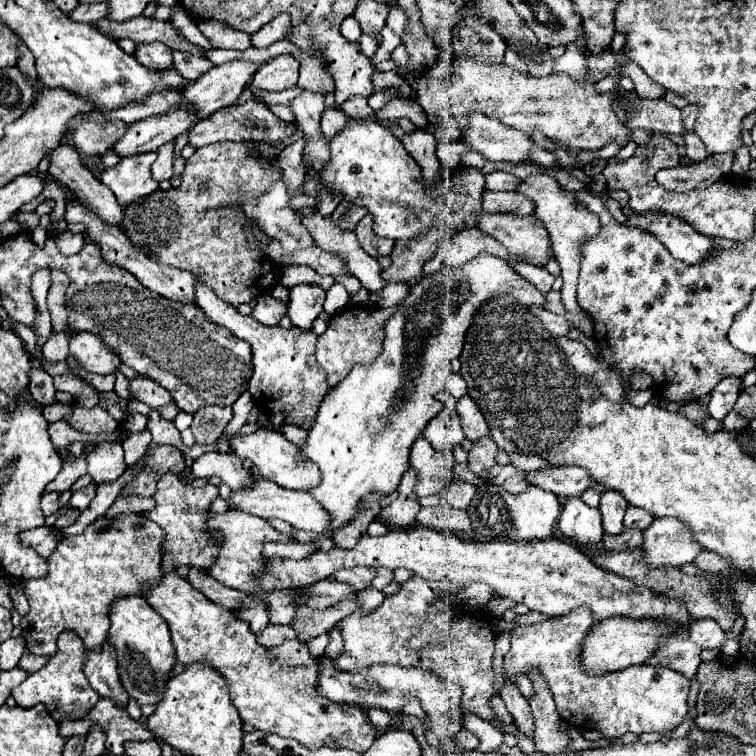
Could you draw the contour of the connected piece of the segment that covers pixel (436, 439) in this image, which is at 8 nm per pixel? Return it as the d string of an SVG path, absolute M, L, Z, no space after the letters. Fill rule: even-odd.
M443 390L437 394L439 402L443 404L441 412L427 424L427 428L423 430L423 436L437 448L437 450L443 450L443 452L453 452L461 440L465 438L463 430L461 430L461 420L457 416L457 410L455 410L455 398Z

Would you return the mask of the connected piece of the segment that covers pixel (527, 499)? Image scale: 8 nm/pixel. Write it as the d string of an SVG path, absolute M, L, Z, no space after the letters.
M479 486L467 510L473 526L473 540L545 540L551 536L557 516L561 514L561 500L543 488L529 486L521 494L509 494L501 486Z

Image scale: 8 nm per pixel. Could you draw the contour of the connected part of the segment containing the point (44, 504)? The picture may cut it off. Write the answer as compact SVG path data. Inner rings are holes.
M47 492L41 500L41 508L43 508L43 514L45 516L51 516L51 514L57 514L61 510L61 504L59 504L59 492Z

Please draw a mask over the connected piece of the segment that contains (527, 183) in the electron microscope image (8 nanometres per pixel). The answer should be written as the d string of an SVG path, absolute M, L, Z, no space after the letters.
M531 174L523 180L519 180L517 184L517 192L527 196L535 210L533 214L545 224L547 232L549 232L549 238L553 242L553 252L555 252L555 260L559 262L561 266L561 278L563 278L563 290L561 290L561 300L567 308L567 312L583 312L581 306L575 302L575 280L577 280L577 270L579 270L579 260L581 260L581 254L579 254L579 246L581 242L593 238L599 234L599 218L589 212L579 200L575 200L575 196L567 190L561 188L561 184L553 178L553 176L547 176L547 174Z

